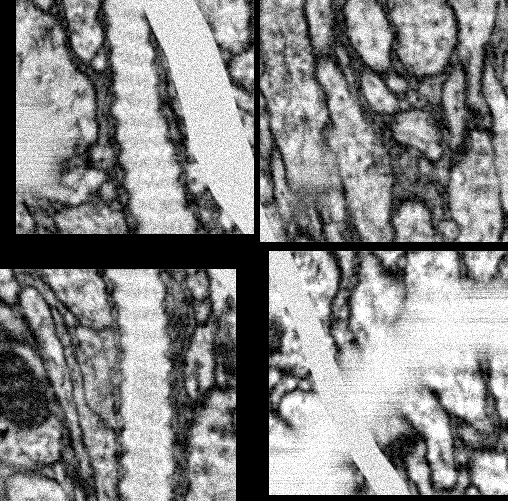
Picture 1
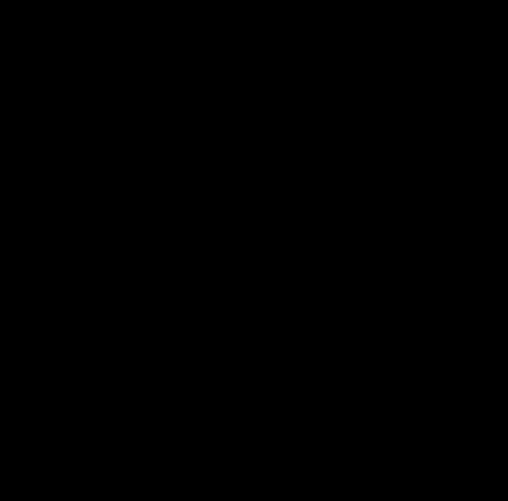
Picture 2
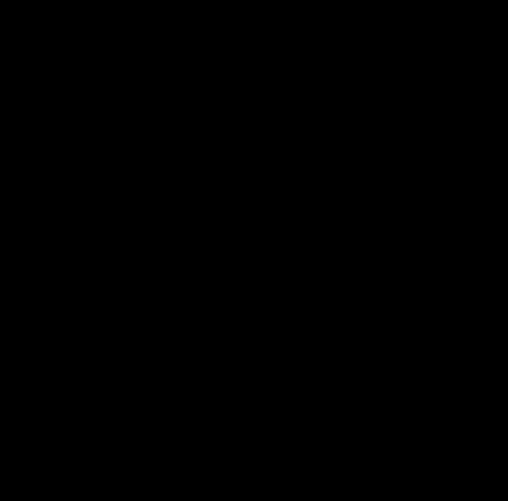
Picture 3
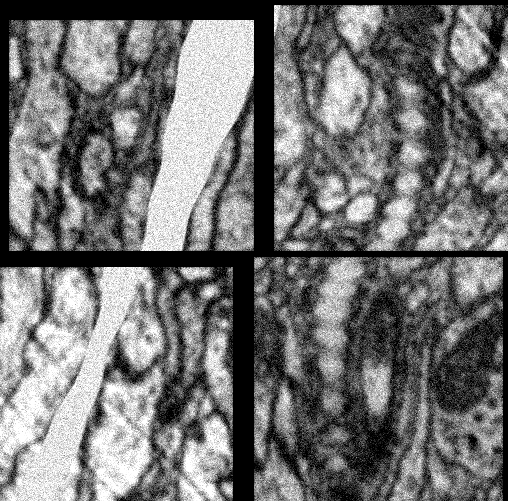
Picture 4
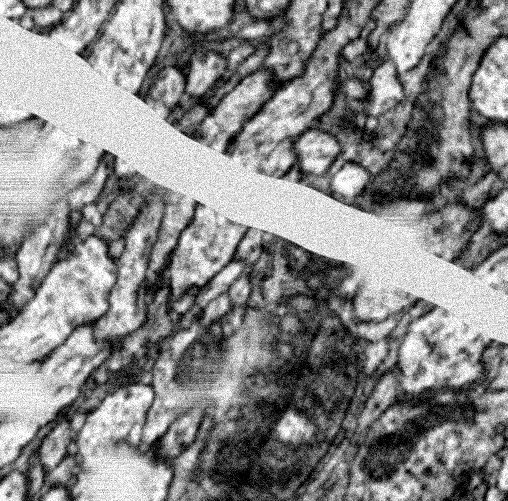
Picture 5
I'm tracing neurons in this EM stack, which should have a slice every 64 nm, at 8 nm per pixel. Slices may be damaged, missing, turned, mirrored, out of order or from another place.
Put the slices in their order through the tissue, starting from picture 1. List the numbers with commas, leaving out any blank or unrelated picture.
1, 4, 5

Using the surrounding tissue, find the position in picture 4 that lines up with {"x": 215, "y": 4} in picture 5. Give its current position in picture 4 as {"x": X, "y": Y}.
{"x": 111, "y": 62}

